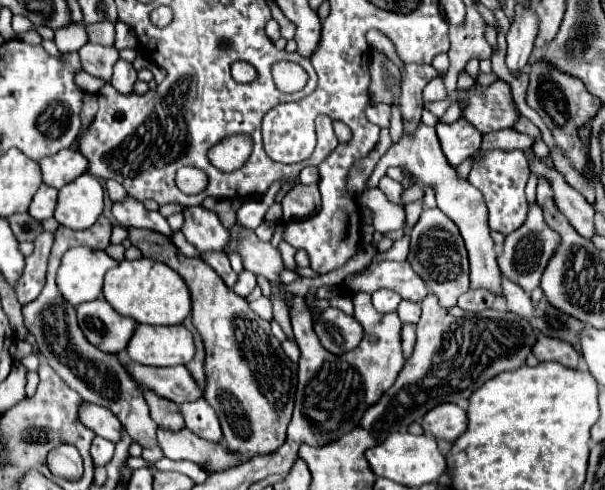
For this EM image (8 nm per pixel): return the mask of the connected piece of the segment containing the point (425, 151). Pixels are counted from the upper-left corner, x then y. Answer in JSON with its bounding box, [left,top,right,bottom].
[366,124,502,296]

